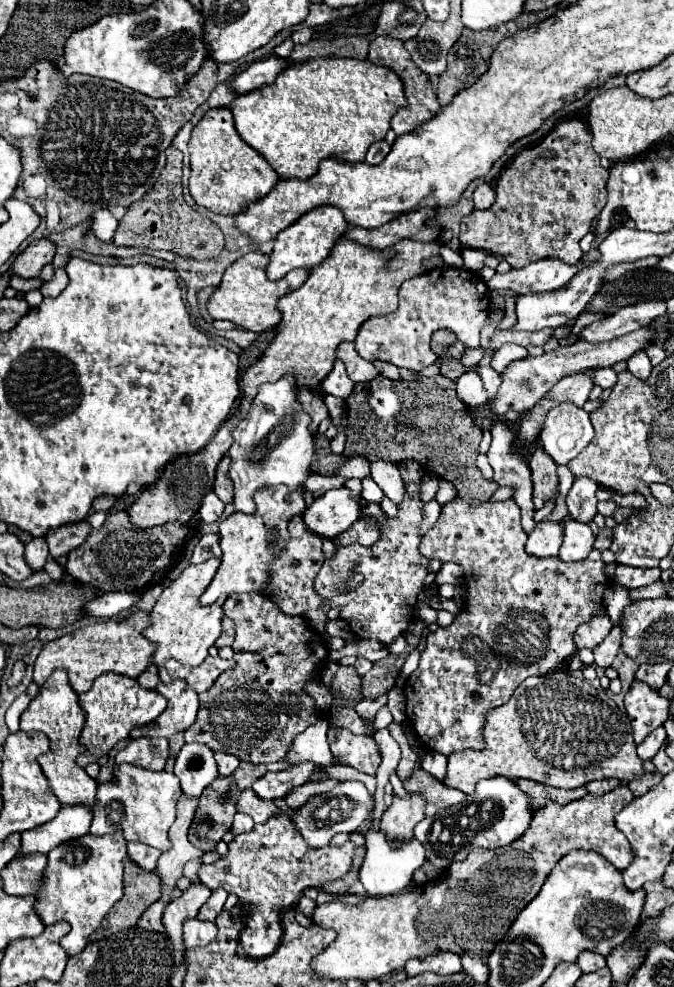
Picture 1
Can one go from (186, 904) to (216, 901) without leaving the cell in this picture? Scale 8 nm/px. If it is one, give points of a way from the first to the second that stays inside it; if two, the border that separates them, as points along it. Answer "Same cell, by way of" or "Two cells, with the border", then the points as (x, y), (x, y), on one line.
Two cells, with the border (197, 917), (200, 908), (208, 901), (208, 898), (210, 898), (210, 896), (212, 895), (212, 891)

